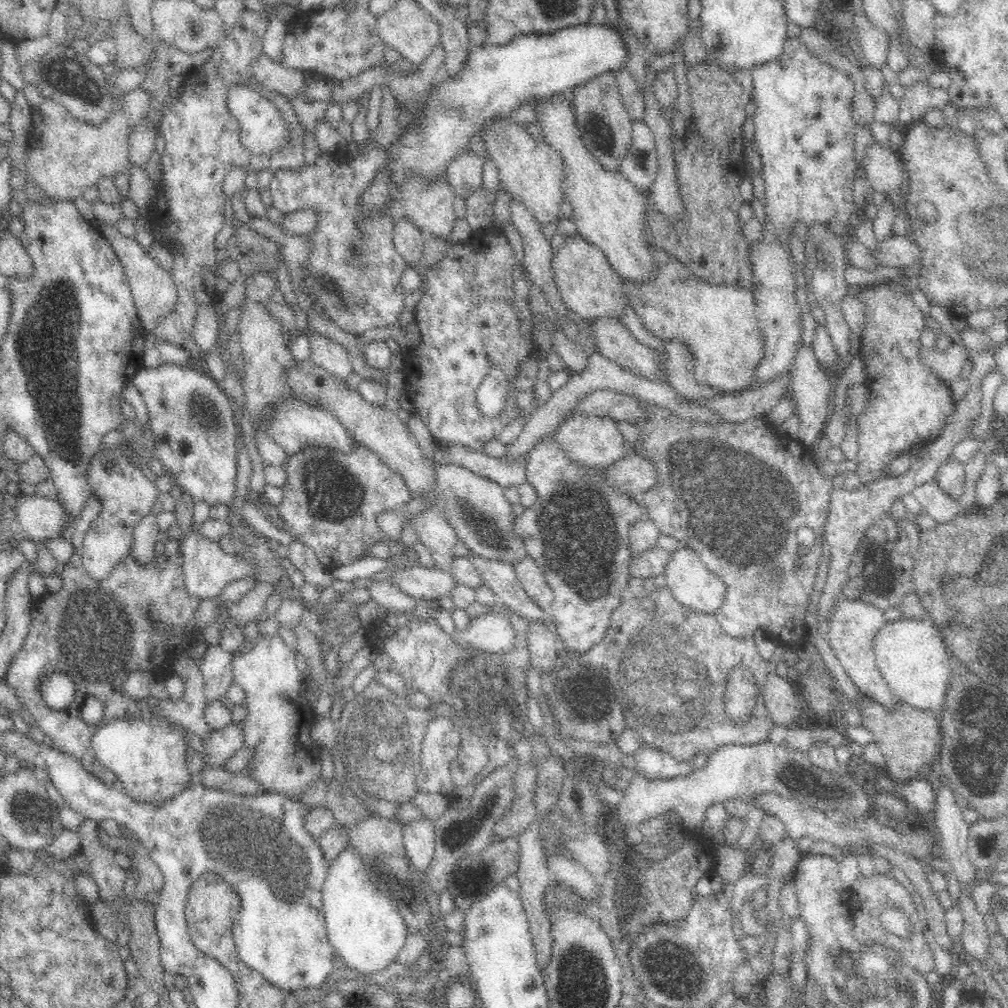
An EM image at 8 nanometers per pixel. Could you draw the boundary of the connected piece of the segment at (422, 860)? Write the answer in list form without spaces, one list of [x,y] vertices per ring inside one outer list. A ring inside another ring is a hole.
[[[414,819],[402,826],[405,859],[403,863],[413,868],[420,876],[430,863],[435,853],[435,831],[427,819]]]

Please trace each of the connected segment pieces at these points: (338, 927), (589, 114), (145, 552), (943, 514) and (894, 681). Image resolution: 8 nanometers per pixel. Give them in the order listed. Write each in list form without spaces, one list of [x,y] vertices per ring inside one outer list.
[[[345,848],[329,867],[322,895],[327,938],[337,962],[356,972],[357,980],[381,982],[386,979],[383,972],[397,961],[409,931],[393,901],[379,892],[373,875],[366,871],[353,848]]]
[[[605,73],[569,93],[582,142],[606,169],[618,169],[631,139],[632,121],[624,108],[614,73]]]
[[[148,514],[146,518],[136,524],[133,535],[133,546],[130,550],[130,556],[136,564],[150,566],[155,558],[156,537],[159,535],[157,520],[154,515]]]
[[[932,482],[916,488],[912,492],[920,504],[921,514],[930,516],[936,524],[944,524],[960,512],[957,501],[952,500],[940,487]]]
[[[930,617],[886,620],[873,638],[874,664],[894,695],[894,702],[920,712],[941,712],[949,679],[947,656],[944,639]]]

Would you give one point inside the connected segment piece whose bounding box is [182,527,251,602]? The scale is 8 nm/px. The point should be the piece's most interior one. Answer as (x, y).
(207, 569)

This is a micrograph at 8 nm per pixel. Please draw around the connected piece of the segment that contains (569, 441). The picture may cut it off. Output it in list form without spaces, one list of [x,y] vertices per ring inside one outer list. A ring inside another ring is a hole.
[[[573,415],[562,426],[556,442],[568,456],[568,461],[578,469],[608,471],[626,456],[626,449],[617,422],[609,417],[580,417]]]

